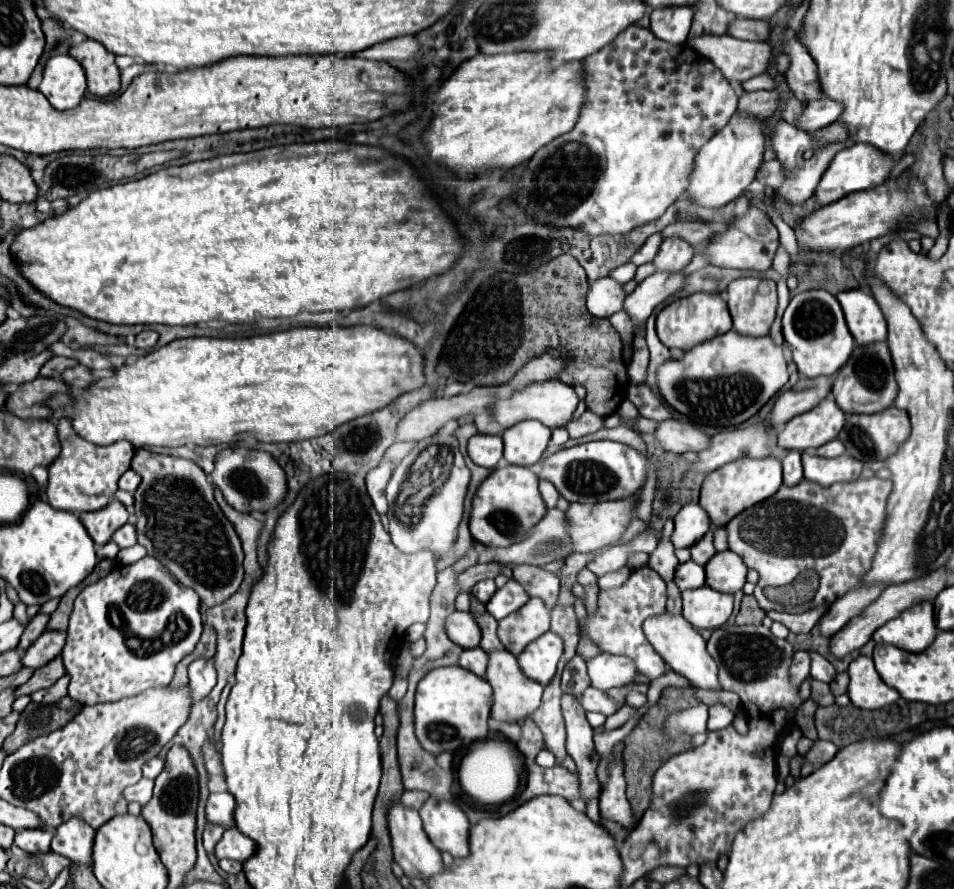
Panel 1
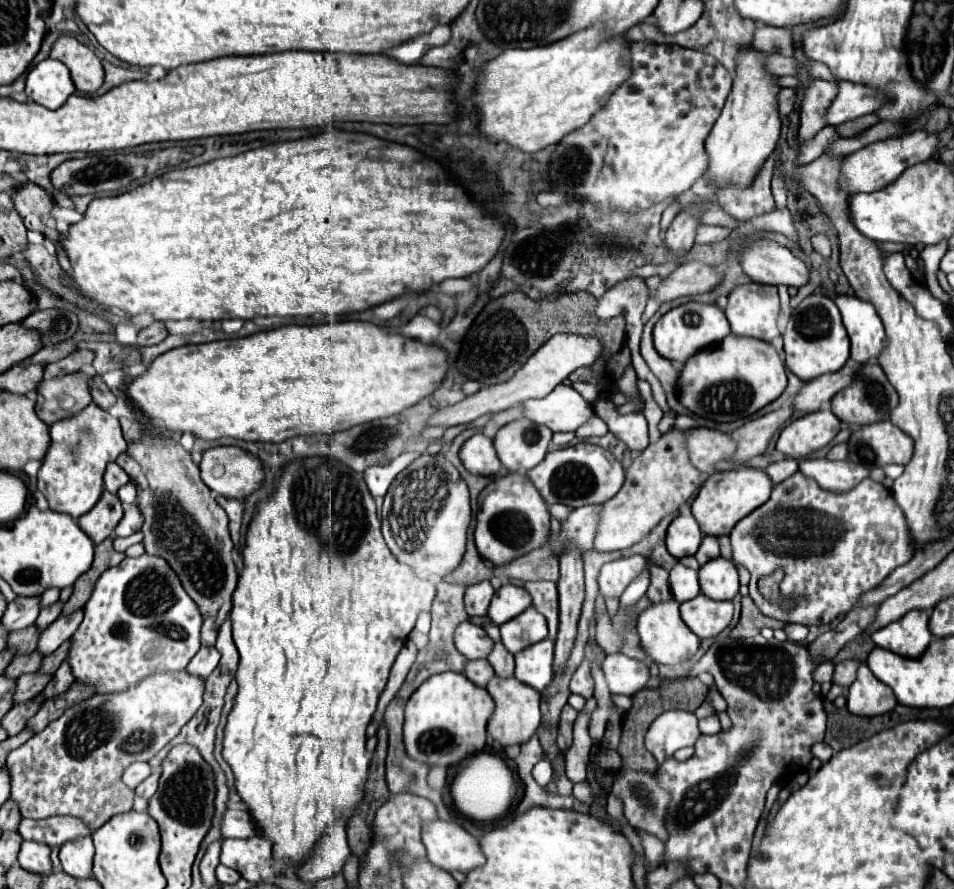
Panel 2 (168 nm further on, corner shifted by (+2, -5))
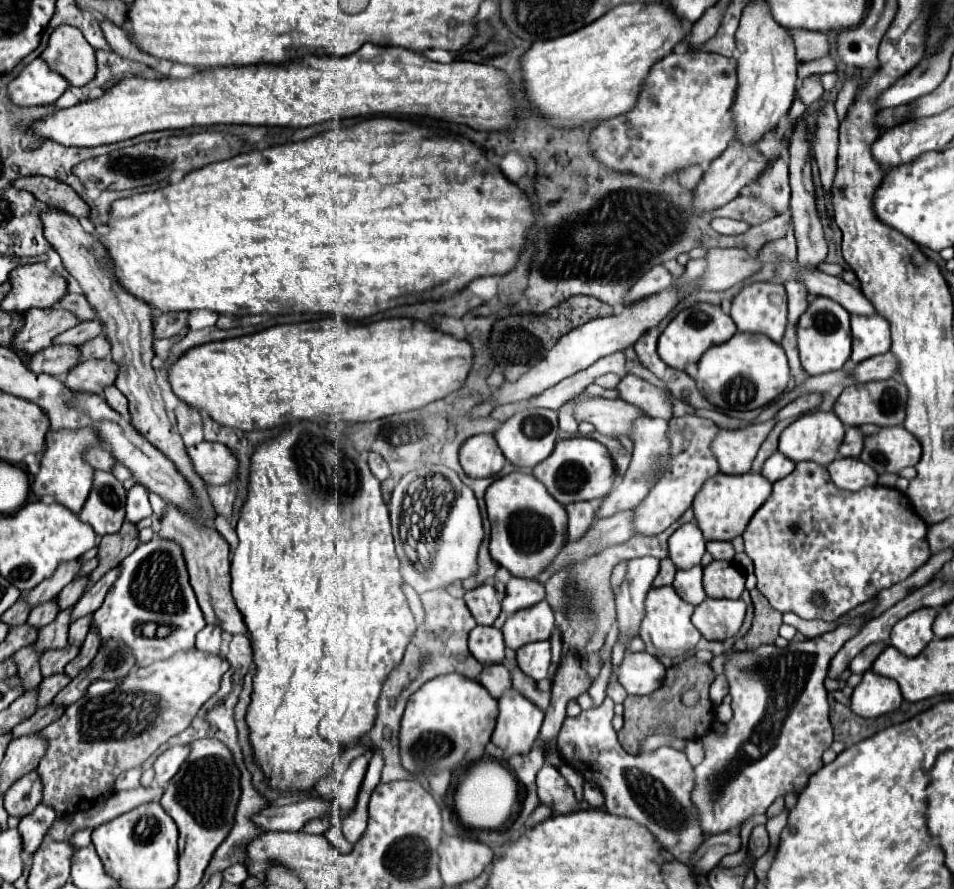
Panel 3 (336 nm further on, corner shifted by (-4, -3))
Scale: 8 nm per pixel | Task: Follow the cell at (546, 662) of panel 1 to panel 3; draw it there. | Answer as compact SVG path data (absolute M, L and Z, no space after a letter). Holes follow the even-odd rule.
M536 641L536 643L528 643L524 647L520 647L516 651L516 659L520 669L532 677L534 681L546 679L548 677L548 669L552 663L552 653L550 653L550 643L548 641Z

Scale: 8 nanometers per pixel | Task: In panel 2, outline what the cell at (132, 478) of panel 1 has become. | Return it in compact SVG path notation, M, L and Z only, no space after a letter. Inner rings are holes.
M110 463L106 467L106 473L104 473L104 485L110 493L116 493L122 485L126 485L130 481L130 477L122 471L122 467L118 467L116 463Z

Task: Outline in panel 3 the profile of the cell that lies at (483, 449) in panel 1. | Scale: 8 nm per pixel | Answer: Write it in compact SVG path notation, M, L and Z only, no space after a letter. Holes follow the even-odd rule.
M476 435L460 447L460 463L468 477L492 477L502 469L504 455L494 435Z

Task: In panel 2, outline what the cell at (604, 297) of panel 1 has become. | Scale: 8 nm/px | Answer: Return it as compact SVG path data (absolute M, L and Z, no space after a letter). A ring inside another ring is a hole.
M630 277L630 279L624 279L624 281L620 281L620 283L618 283L618 285L614 285L612 289L608 289L608 291L604 293L604 297L602 297L602 299L598 299L596 315L598 315L598 317L602 317L602 319L610 319L610 317L616 317L616 315L624 316L626 320L626 345L629 347L631 352L632 366L634 367L639 379L649 382L655 401L658 403L663 413L666 414L669 413L671 409L667 404L666 396L662 386L640 355L639 346L644 327L642 313L644 313L646 301L648 301L648 287L646 287L644 279L642 279L642 277Z

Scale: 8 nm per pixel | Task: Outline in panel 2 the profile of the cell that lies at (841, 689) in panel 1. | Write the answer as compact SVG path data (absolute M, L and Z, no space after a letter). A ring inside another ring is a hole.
M846 659L846 661L840 661L836 663L836 671L834 671L834 683L842 685L842 687L850 687L854 677L856 677L856 671L862 663L858 659Z

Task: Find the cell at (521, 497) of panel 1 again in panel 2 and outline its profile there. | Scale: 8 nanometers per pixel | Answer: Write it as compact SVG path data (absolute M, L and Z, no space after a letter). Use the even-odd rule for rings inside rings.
M508 473L494 479L480 493L480 513L476 515L474 541L478 553L494 565L508 565L510 561L542 547L550 535L550 513L546 501L526 475Z

